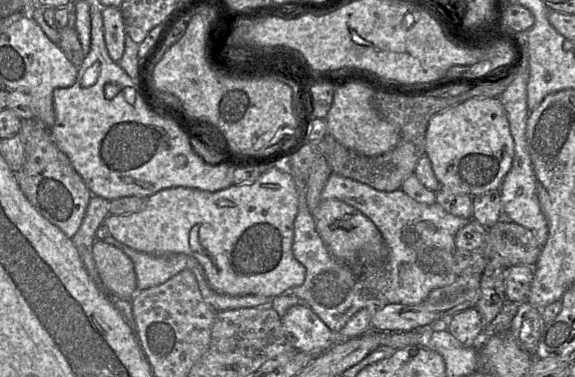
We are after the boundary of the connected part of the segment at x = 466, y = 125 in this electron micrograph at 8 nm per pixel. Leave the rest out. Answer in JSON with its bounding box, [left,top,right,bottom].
[425,98,514,197]

